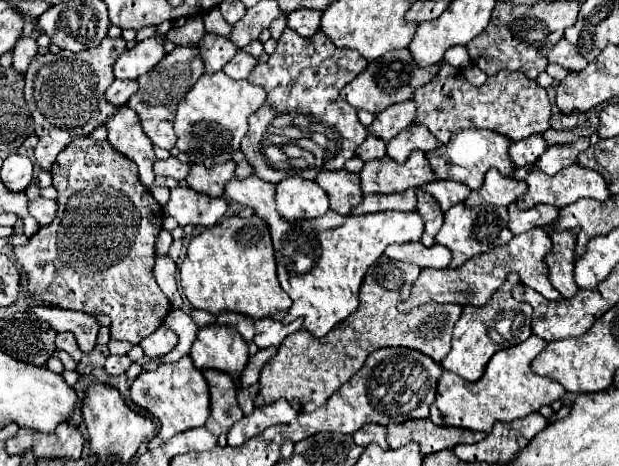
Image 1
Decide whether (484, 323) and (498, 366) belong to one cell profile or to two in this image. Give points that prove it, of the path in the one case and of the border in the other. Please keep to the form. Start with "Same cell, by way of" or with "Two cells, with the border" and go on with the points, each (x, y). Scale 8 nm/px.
Two cells, with the border (460, 377), (468, 382), (479, 381), (484, 375), (491, 357), (497, 351), (519, 345), (519, 343), (523, 343), (523, 341), (530, 337)

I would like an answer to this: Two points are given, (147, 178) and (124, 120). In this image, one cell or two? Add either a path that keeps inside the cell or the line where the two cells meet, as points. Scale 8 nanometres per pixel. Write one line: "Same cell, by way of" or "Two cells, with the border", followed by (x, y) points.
Same cell, by way of (137, 155)

